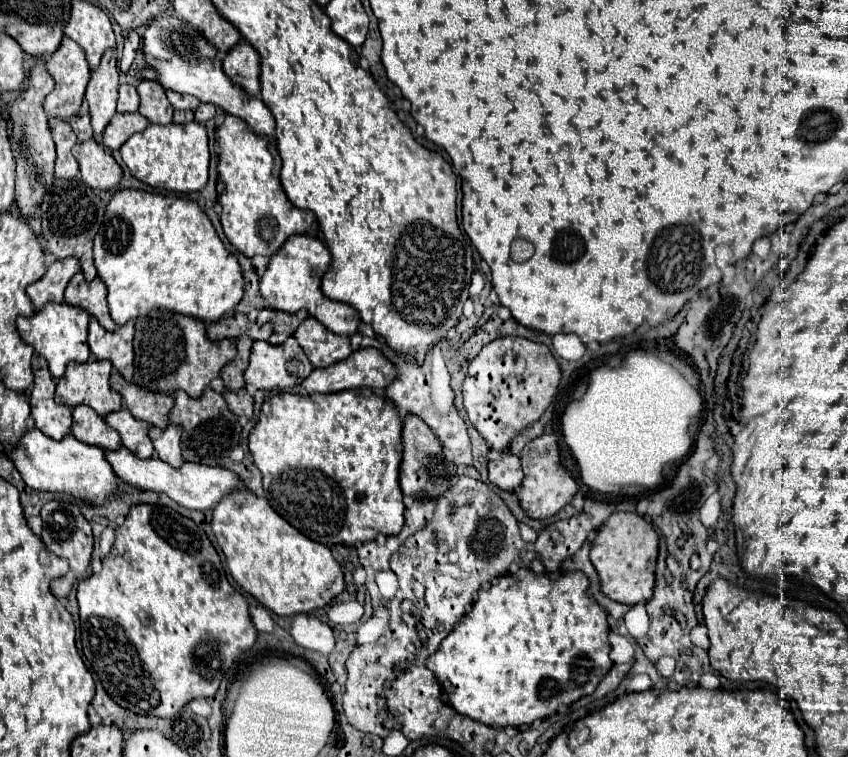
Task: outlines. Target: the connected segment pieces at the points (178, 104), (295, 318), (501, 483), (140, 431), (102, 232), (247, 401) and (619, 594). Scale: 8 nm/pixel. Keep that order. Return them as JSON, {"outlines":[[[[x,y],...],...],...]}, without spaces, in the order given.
{"outlines":[[[[166,92],[170,104],[176,108],[176,110],[196,110],[196,106],[200,104],[198,98],[190,96],[190,94],[178,94],[178,92]]],[[[298,310],[294,314],[286,314],[286,312],[276,312],[276,318],[274,318],[274,324],[276,324],[276,330],[286,330],[286,332],[292,332],[302,320],[308,318],[308,312],[306,310]]],[[[508,450],[502,452],[496,460],[488,462],[488,480],[502,488],[502,490],[516,490],[524,478],[520,458],[510,454]]],[[[120,408],[112,412],[110,416],[104,416],[104,420],[118,430],[122,446],[126,446],[130,452],[134,452],[138,458],[150,458],[154,452],[154,446],[148,438],[148,422],[136,420],[126,408]]],[[[116,190],[94,238],[94,266],[108,288],[110,316],[118,326],[152,308],[216,322],[230,314],[244,294],[240,264],[218,238],[210,218],[196,202],[172,194]]],[[[242,388],[238,392],[230,392],[230,390],[224,390],[222,394],[228,402],[228,408],[236,414],[236,416],[246,416],[246,418],[252,418],[252,410],[254,410],[254,400],[252,396]]],[[[614,512],[600,526],[590,550],[590,562],[598,572],[602,594],[614,602],[628,606],[648,602],[652,598],[656,556],[658,534],[652,524],[636,512]]]]}

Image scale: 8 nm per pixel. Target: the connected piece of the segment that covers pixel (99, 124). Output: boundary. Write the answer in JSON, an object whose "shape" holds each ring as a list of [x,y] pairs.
{"shape":[[[106,50],[98,70],[92,70],[90,82],[86,86],[86,100],[90,104],[92,128],[96,142],[102,140],[102,130],[116,114],[116,98],[118,98],[118,52]]]}

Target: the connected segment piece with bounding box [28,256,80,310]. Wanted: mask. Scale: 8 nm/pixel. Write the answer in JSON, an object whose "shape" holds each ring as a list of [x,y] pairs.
{"shape":[[[74,256],[52,262],[48,266],[46,274],[38,282],[32,282],[28,286],[28,296],[30,296],[32,304],[34,304],[34,310],[40,310],[50,300],[62,302],[64,300],[62,298],[64,296],[64,288],[66,288],[68,280],[76,272],[80,272],[80,262]]]}

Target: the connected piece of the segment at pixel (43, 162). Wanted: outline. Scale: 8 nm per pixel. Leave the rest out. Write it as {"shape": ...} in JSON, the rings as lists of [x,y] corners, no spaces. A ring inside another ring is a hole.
{"shape":[[[36,62],[30,68],[30,76],[24,92],[14,100],[10,108],[10,118],[14,124],[14,132],[10,140],[12,140],[14,158],[16,158],[16,204],[24,218],[34,216],[34,212],[40,208],[40,202],[44,194],[50,190],[54,180],[56,152],[54,152],[54,140],[48,128],[48,118],[42,108],[44,98],[52,92],[52,88],[54,88],[54,80],[46,70],[46,62]]]}

